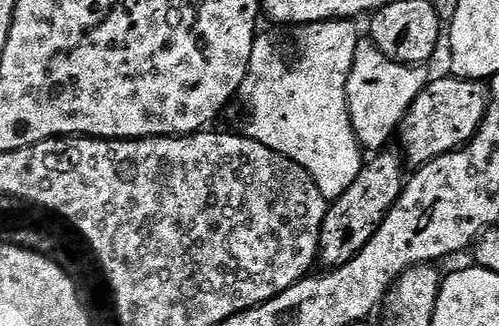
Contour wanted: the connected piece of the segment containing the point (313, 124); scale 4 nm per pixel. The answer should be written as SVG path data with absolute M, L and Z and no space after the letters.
M334 19L303 27L299 31L299 54L295 62L282 55L274 39L259 33L240 91L240 102L242 98L246 105L245 137L300 164L316 180L316 188L320 188L327 200L344 196L364 165L364 151L352 128L346 95L352 60L362 41L357 26L351 19Z

